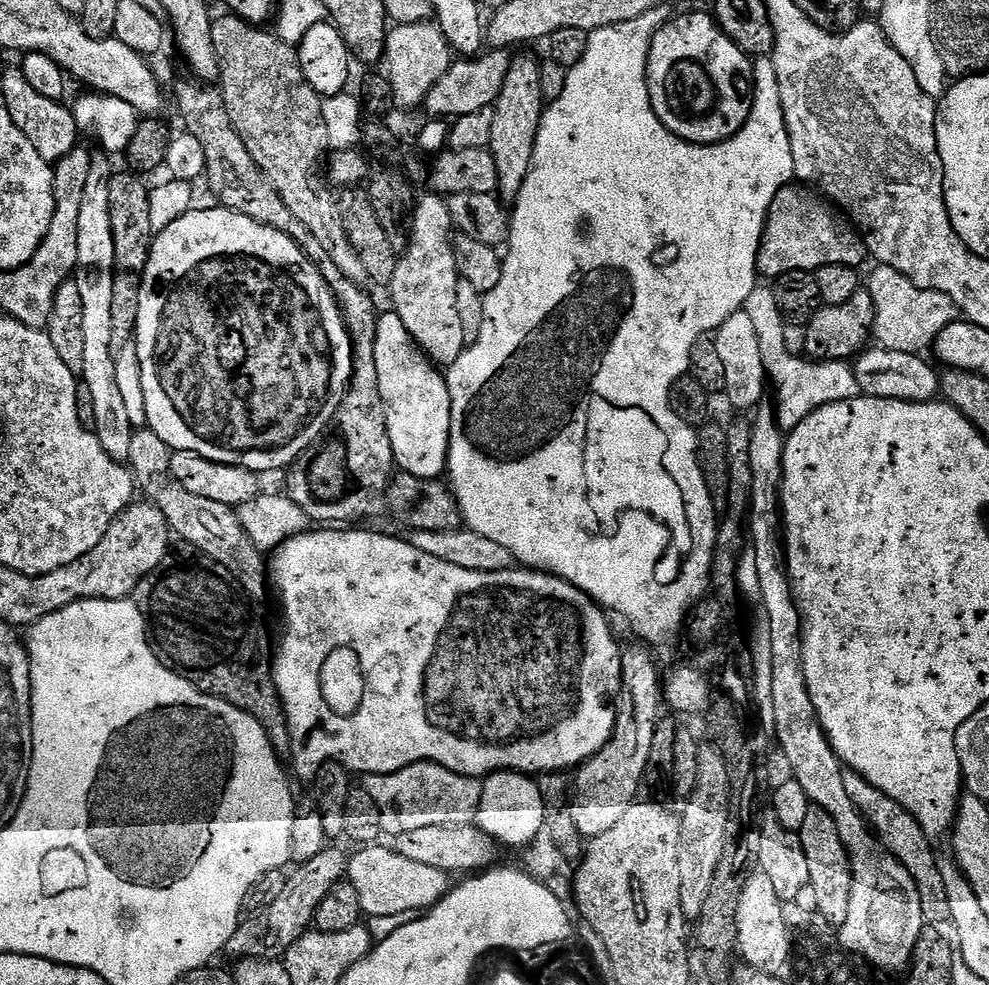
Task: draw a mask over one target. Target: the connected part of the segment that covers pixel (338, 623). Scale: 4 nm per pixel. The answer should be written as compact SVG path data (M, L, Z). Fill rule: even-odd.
M309 530L303 532L301 536L290 538L280 548L270 556L270 584L276 587L276 596L280 599L280 612L284 615L284 641L278 644L274 652L272 662L272 677L276 680L276 689L280 692L280 697L286 710L286 718L290 726L292 735L292 754L290 757L292 768L296 771L296 776L300 780L316 780L318 770L324 764L342 764L349 773L371 774L381 776L402 770L411 764L417 764L423 760L429 760L435 764L446 766L446 770L454 770L458 774L475 776L477 778L487 778L494 772L522 772L525 774L543 773L563 773L565 770L579 769L581 764L588 761L591 756L598 754L602 746L606 746L612 739L612 731L616 729L616 699L620 697L620 683L624 680L622 674L622 644L616 641L616 636L612 633L612 628L608 625L609 617L605 609L601 608L596 601L591 600L582 590L578 590L570 582L562 578L552 576L548 572L538 572L523 566L513 566L503 568L497 572L483 572L482 570L462 570L462 566L450 566L450 562L442 562L438 558L433 558L430 554L422 554L407 539L402 540L397 536L384 536L382 533L372 533L365 530L359 532L344 532L348 530L320 530L315 532Z

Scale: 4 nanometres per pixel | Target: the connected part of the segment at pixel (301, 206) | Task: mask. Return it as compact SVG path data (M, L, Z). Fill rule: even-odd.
M235 14L223 15L217 15L212 21L214 54L220 67L218 87L224 98L226 114L230 114L230 122L234 122L238 138L246 142L250 158L258 162L258 170L262 170L264 177L278 190L282 202L286 202L287 208L290 209L290 214L294 214L294 218L298 218L298 222L318 239L319 245L332 254L334 266L355 284L367 285L369 279L366 268L357 251L350 245L349 236L338 211L337 197L331 187L324 188L325 177L316 176L316 167L319 166L320 159L322 164L325 159L324 152L329 151L326 118L322 118L324 100L313 90L310 82L306 82L306 74L302 74L299 51L293 45L282 42L275 31L263 32L263 27L248 24Z

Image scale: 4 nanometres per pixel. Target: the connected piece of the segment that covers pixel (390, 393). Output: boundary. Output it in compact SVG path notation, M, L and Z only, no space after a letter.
M395 310L388 312L381 311L376 318L376 337L374 338L374 362L378 366L378 390L382 398L382 406L384 407L384 417L386 418L386 430L390 438L390 446L394 450L394 458L396 459L395 467L402 472L409 472L418 478L426 478L427 480L440 480L448 471L448 443L450 442L450 414L452 413L452 399L450 398L450 390L448 389L448 381L445 373L441 371L436 364L425 355L423 349L416 344L416 339L410 334L410 330L406 330L406 324L402 322L402 318Z

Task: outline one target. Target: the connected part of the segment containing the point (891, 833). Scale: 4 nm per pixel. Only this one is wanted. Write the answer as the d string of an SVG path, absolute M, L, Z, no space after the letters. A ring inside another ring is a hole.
M845 769L842 774L846 794L850 802L861 812L864 819L873 828L877 837L889 855L895 857L914 878L921 899L922 914L925 923L930 926L942 926L950 922L950 904L946 896L945 882L942 881L941 865L931 849L931 839L922 830L920 823L900 804L865 781L856 771Z

